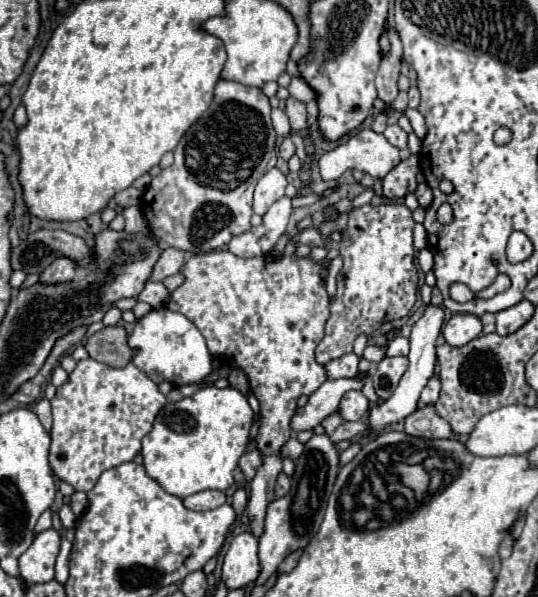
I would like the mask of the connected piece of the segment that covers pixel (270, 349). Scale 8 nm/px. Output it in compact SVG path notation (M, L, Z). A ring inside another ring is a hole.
M289 242L283 256L275 260L265 260L265 256L257 258L239 258L229 250L213 250L205 254L191 256L185 266L185 284L179 286L167 304L169 310L181 312L187 316L203 334L209 352L213 356L225 356L233 366L241 368L251 384L251 392L257 396L261 404L261 426L257 434L257 448L263 452L263 466L257 470L251 480L247 516L251 522L251 534L259 538L265 526L265 510L269 502L273 502L275 482L281 474L281 458L279 450L291 436L291 418L297 410L297 398L301 394L313 394L325 380L325 368L315 362L315 348L325 336L323 328L329 318L329 298L325 286L321 284L319 270L321 262L313 262L309 256L295 258L295 244Z

